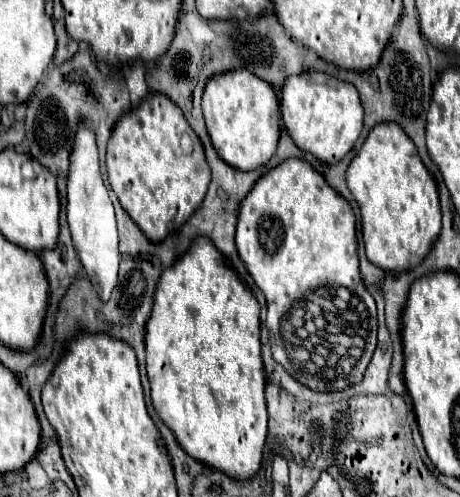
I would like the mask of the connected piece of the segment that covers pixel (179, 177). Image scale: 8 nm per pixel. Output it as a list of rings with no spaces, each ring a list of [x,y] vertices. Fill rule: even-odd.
[[[149,93],[137,109],[131,109],[117,121],[107,145],[107,175],[121,207],[131,215],[149,241],[161,241],[177,231],[203,203],[209,189],[209,165],[205,161],[203,145],[189,127],[181,109],[163,93]]]

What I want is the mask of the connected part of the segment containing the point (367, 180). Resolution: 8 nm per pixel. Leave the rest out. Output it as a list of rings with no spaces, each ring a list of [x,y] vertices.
[[[379,123],[347,169],[347,187],[361,209],[367,259],[385,271],[405,271],[419,263],[441,231],[439,195],[417,147],[397,123]]]

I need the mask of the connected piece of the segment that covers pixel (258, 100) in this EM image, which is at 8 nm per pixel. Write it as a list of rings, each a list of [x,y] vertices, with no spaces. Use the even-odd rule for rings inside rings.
[[[247,69],[213,75],[205,85],[201,105],[213,147],[227,165],[253,171],[273,157],[281,133],[281,115],[279,97],[267,81]]]

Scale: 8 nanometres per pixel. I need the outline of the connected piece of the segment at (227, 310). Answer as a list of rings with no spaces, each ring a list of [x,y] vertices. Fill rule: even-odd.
[[[197,237],[193,241],[193,245],[187,249],[187,253],[181,255],[169,269],[163,271],[163,275],[157,283],[155,297],[153,297],[153,311],[151,311],[151,317],[145,327],[147,377],[149,377],[149,385],[151,385],[151,401],[153,401],[157,415],[173,431],[173,435],[177,437],[181,447],[185,447],[185,451],[189,451],[189,455],[193,455],[195,459],[201,459],[209,467],[219,469],[235,479],[249,479],[261,467],[261,451],[263,451],[265,437],[267,437],[267,407],[265,407],[265,395],[263,395],[265,371],[263,371],[263,359],[261,359],[261,347],[259,347],[259,325],[261,325],[259,305],[257,305],[257,299],[253,297],[251,289],[239,281],[237,273],[227,265],[225,255],[213,243],[209,243],[207,237]]]

